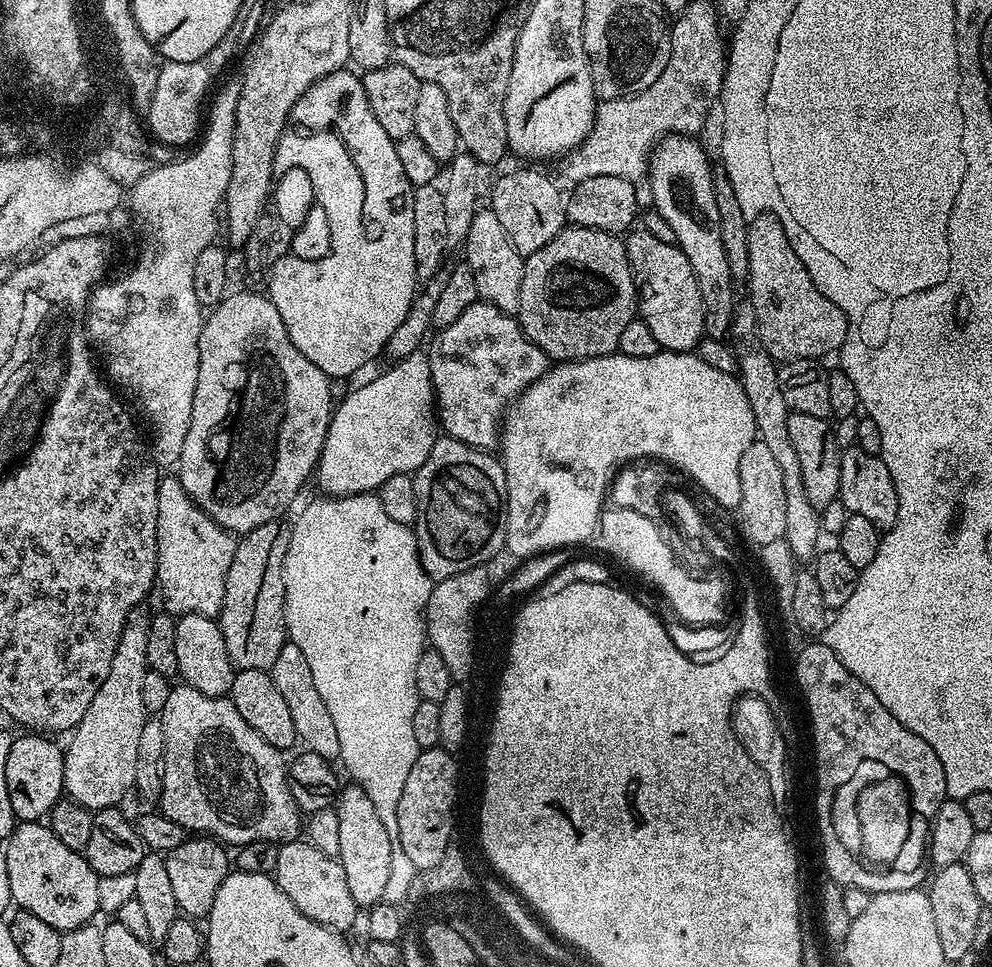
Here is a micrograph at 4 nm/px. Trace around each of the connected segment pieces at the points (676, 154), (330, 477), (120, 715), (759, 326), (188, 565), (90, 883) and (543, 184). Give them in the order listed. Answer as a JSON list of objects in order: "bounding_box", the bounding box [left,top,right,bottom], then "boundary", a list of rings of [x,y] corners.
[{"bounding_box":[646,134,738,340],"boundary":[[[688,134],[665,137],[653,149],[646,185],[652,191],[651,207],[666,218],[667,225],[674,230],[677,244],[686,258],[690,258],[690,266],[698,282],[698,294],[702,294],[704,335],[724,340],[732,330],[732,315],[736,313],[738,297],[737,285],[732,279],[726,250],[722,246],[722,230],[712,185],[713,167],[713,161],[708,161],[703,146],[696,138]]]},{"bounding_box":[314,350,438,496],"boundary":[[[419,350],[410,354],[404,360],[395,361],[385,370],[381,376],[376,376],[373,380],[365,382],[361,388],[356,388],[344,401],[335,405],[332,413],[332,421],[328,426],[328,433],[324,439],[324,445],[320,451],[320,460],[316,463],[316,471],[314,480],[320,483],[321,493],[328,496],[359,496],[361,494],[372,494],[379,490],[387,479],[392,475],[414,474],[422,466],[422,462],[426,462],[426,458],[430,454],[430,450],[434,446],[434,442],[438,439],[438,413],[434,403],[434,393],[432,390],[432,379],[430,378],[430,362],[428,361],[427,351]]]},{"bounding_box":[64,614,150,814],"boundary":[[[133,614],[128,618],[128,625],[122,630],[122,638],[118,642],[118,650],[114,654],[114,662],[110,662],[110,674],[106,674],[106,682],[102,682],[102,686],[98,690],[98,694],[94,694],[94,702],[90,702],[90,710],[86,710],[86,714],[82,718],[82,722],[78,722],[78,726],[72,729],[70,739],[72,741],[66,744],[64,754],[64,791],[67,799],[73,800],[75,804],[81,804],[83,808],[87,808],[89,812],[95,814],[101,808],[115,808],[121,802],[120,799],[129,791],[130,793],[136,786],[136,771],[138,770],[138,742],[141,741],[142,726],[150,719],[150,713],[143,704],[142,686],[145,685],[146,674],[149,672],[148,663],[146,662],[146,636],[148,634],[149,617],[141,614]]]},{"bounding_box":[746,212,848,362],"boundary":[[[763,212],[758,214],[753,220],[748,222],[748,238],[749,238],[749,274],[746,281],[746,287],[750,295],[750,303],[754,306],[754,314],[756,315],[756,333],[760,336],[762,346],[766,346],[766,350],[772,355],[772,359],[777,362],[787,362],[789,360],[811,360],[819,361],[819,356],[824,356],[827,352],[835,353],[844,344],[844,339],[848,333],[848,319],[846,314],[842,314],[842,310],[838,310],[838,306],[834,306],[834,302],[830,302],[830,298],[826,298],[822,294],[822,290],[818,290],[818,286],[814,286],[814,282],[810,278],[810,274],[806,270],[806,266],[802,266],[802,258],[798,258],[798,254],[794,254],[794,246],[790,246],[790,238],[786,238],[786,230],[782,230],[782,222],[772,212]]]},{"bounding_box":[156,475,237,618],"boundary":[[[161,475],[158,486],[158,526],[156,527],[156,584],[160,596],[164,599],[165,613],[177,618],[186,614],[202,614],[219,617],[226,590],[226,574],[230,570],[230,562],[234,562],[237,537],[228,532],[210,514],[206,514],[193,502],[190,494],[182,486],[175,475]]]},{"bounding_box":[2,823,100,934],"boundary":[[[17,823],[16,829],[8,837],[2,851],[6,854],[6,878],[10,878],[12,904],[17,909],[30,914],[38,914],[38,918],[43,918],[49,926],[54,926],[62,934],[75,928],[81,928],[83,924],[87,924],[93,919],[92,915],[100,912],[98,906],[100,877],[84,861],[81,853],[70,850],[70,846],[66,846],[60,841],[58,834],[54,834],[54,830],[47,823]]]},{"bounding_box":[490,167,566,258],"boundary":[[[524,167],[528,168],[516,168],[497,178],[492,188],[490,211],[498,214],[498,222],[502,222],[514,250],[527,258],[542,250],[546,242],[553,240],[566,227],[566,196],[546,173],[536,169],[539,167]]]}]

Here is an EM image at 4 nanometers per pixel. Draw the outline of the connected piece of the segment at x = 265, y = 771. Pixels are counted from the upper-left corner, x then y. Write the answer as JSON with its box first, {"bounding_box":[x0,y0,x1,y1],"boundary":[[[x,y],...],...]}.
{"bounding_box":[158,682,302,846],"boundary":[[[180,682],[169,690],[165,708],[158,713],[166,730],[164,782],[158,801],[159,811],[170,822],[178,822],[192,834],[207,834],[228,846],[269,840],[275,844],[297,839],[302,832],[302,813],[290,794],[288,769],[281,749],[270,746],[242,714],[231,699],[204,696],[190,685]]]}

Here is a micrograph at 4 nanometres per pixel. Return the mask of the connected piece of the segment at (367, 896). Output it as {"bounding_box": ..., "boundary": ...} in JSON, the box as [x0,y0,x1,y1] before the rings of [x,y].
{"bounding_box":[334,782,394,910],"boundary":[[[356,782],[349,785],[349,788],[348,785],[341,787],[334,805],[340,835],[338,859],[346,870],[346,882],[350,886],[350,894],[354,894],[354,902],[361,909],[367,910],[384,900],[386,878],[390,878],[390,858],[394,854],[394,842],[390,834],[386,834],[386,826],[382,826],[382,821],[374,810],[374,802],[370,802],[366,790]]]}

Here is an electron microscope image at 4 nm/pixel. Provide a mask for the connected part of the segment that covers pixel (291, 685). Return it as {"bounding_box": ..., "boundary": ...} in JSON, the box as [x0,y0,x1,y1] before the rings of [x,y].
{"bounding_box":[270,642,342,761],"boundary":[[[291,642],[284,644],[278,658],[274,658],[274,666],[270,671],[274,686],[278,686],[282,699],[286,701],[286,707],[290,709],[297,741],[307,751],[318,754],[324,760],[339,761],[342,746],[338,743],[338,729],[334,726],[334,721],[330,719],[330,710],[326,710],[326,702],[322,702],[318,690],[314,687],[310,665],[307,664],[306,657],[302,655],[302,650],[298,650],[298,646]]]}

